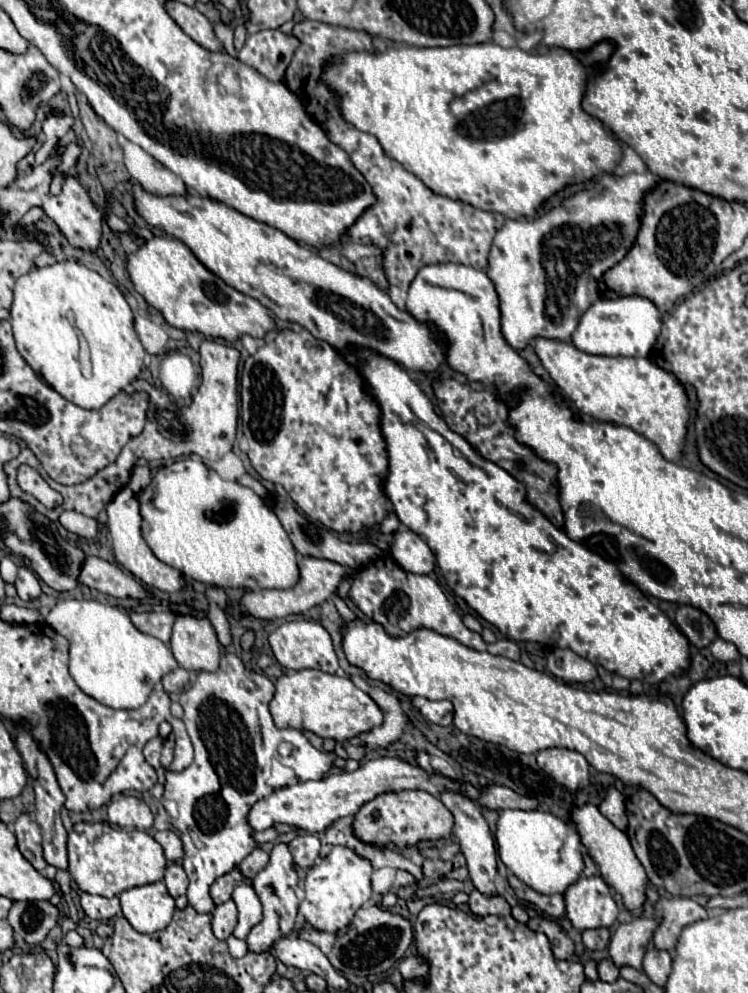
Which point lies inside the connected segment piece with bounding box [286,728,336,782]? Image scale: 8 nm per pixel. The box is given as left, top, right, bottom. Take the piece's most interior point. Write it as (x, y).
(309, 764)

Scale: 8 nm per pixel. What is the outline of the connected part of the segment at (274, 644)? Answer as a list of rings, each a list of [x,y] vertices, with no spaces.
[[[314,620],[286,622],[268,634],[268,644],[270,644],[276,660],[288,670],[316,668],[316,670],[322,670],[328,674],[336,674],[336,670],[338,670],[338,658],[336,658],[334,646],[332,646],[332,638],[320,622],[314,622]]]

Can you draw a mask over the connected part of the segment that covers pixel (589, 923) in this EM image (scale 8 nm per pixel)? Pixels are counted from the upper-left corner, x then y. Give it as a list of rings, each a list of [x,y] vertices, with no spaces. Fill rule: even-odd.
[[[582,876],[566,894],[566,914],[578,930],[610,926],[618,918],[618,906],[602,878]]]

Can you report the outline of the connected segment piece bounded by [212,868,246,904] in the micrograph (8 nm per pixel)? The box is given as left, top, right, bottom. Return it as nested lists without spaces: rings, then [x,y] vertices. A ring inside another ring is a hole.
[[[240,868],[230,870],[230,874],[224,874],[222,878],[216,878],[214,884],[212,884],[212,900],[214,900],[216,904],[222,904],[222,902],[230,900],[232,890],[234,890],[238,884],[242,884],[244,880],[246,880],[246,878],[244,878],[244,874],[240,872]]]

